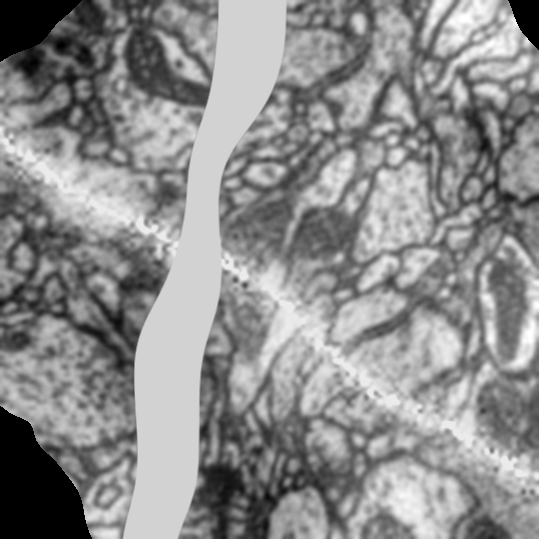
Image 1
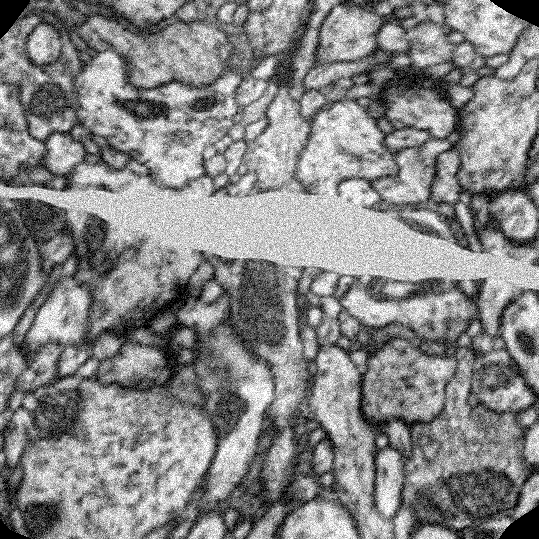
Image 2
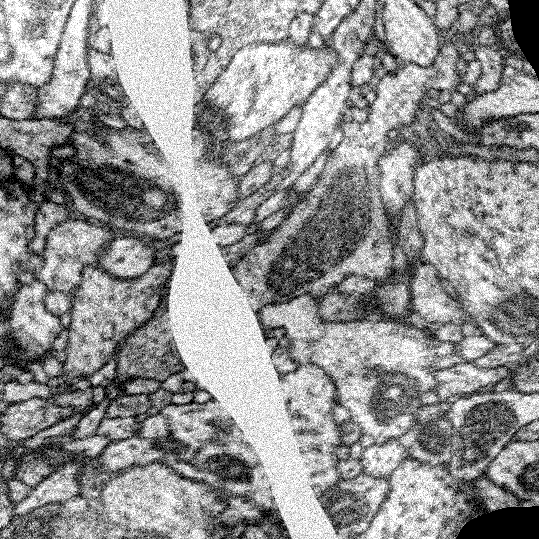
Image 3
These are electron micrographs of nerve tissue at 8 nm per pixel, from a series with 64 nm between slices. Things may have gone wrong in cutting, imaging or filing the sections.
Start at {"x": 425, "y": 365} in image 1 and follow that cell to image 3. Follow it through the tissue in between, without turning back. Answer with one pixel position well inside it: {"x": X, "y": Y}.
{"x": 268, "y": 84}

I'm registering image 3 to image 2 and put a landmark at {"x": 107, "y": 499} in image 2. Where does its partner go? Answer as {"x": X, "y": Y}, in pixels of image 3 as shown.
{"x": 527, "y": 214}

